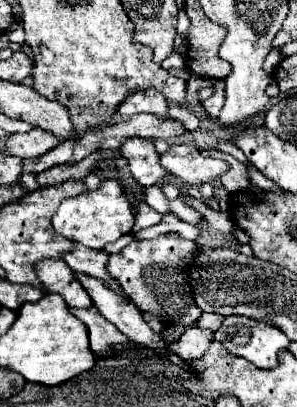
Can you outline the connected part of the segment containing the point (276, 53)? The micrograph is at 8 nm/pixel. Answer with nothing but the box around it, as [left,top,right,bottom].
[263,48,281,74]

